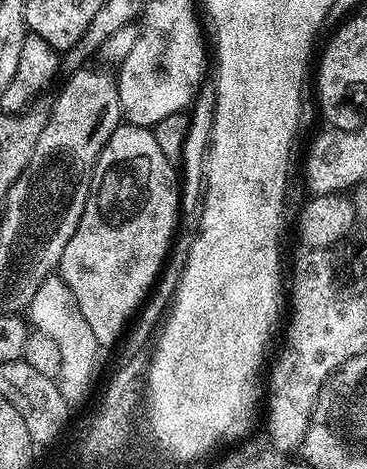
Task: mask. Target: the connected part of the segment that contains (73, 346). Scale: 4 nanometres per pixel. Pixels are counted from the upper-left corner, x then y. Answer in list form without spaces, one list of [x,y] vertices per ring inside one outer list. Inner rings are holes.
[[[51,276],[36,290],[36,296],[28,307],[29,314],[29,325],[37,333],[52,336],[52,340],[56,340],[56,348],[60,348],[60,372],[56,381],[64,400],[67,404],[84,401],[90,390],[90,381],[94,378],[94,369],[98,366],[100,347],[96,332],[92,332],[92,324],[88,324],[84,312],[76,304],[76,296],[72,296],[61,277]]]

